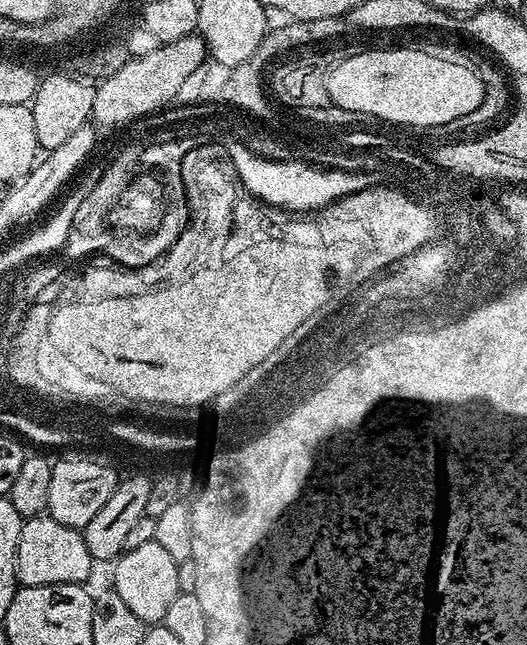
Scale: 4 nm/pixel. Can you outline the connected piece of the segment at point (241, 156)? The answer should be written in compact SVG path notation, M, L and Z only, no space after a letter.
M243 143L227 145L230 158L238 170L240 180L253 196L272 204L275 208L287 208L290 212L310 214L315 208L325 208L335 200L355 192L361 192L377 183L375 171L351 171L344 168L321 167L300 160L271 160L252 151Z

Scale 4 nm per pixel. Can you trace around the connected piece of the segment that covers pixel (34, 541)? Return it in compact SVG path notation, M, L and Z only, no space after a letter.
M30 516L25 519L22 534L18 534L16 555L16 579L26 587L50 586L51 584L85 583L92 572L94 561L86 548L83 531L62 526L53 516Z

